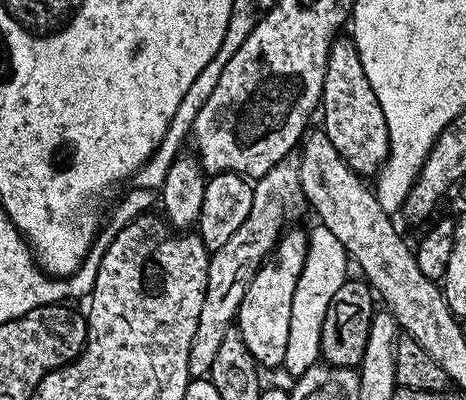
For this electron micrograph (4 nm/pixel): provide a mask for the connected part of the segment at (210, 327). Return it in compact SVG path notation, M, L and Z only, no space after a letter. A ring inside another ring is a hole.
M295 158L283 160L273 170L258 177L254 181L253 206L249 210L249 218L210 257L207 265L207 289L205 302L201 302L201 318L197 318L197 334L193 334L193 342L189 346L188 372L192 378L203 378L208 375L213 366L213 358L217 354L221 341L232 331L236 323L241 298L245 298L247 284L260 264L266 260L268 254L275 249L279 237L288 227L296 223L295 220L308 207L305 194L302 192L299 161Z

